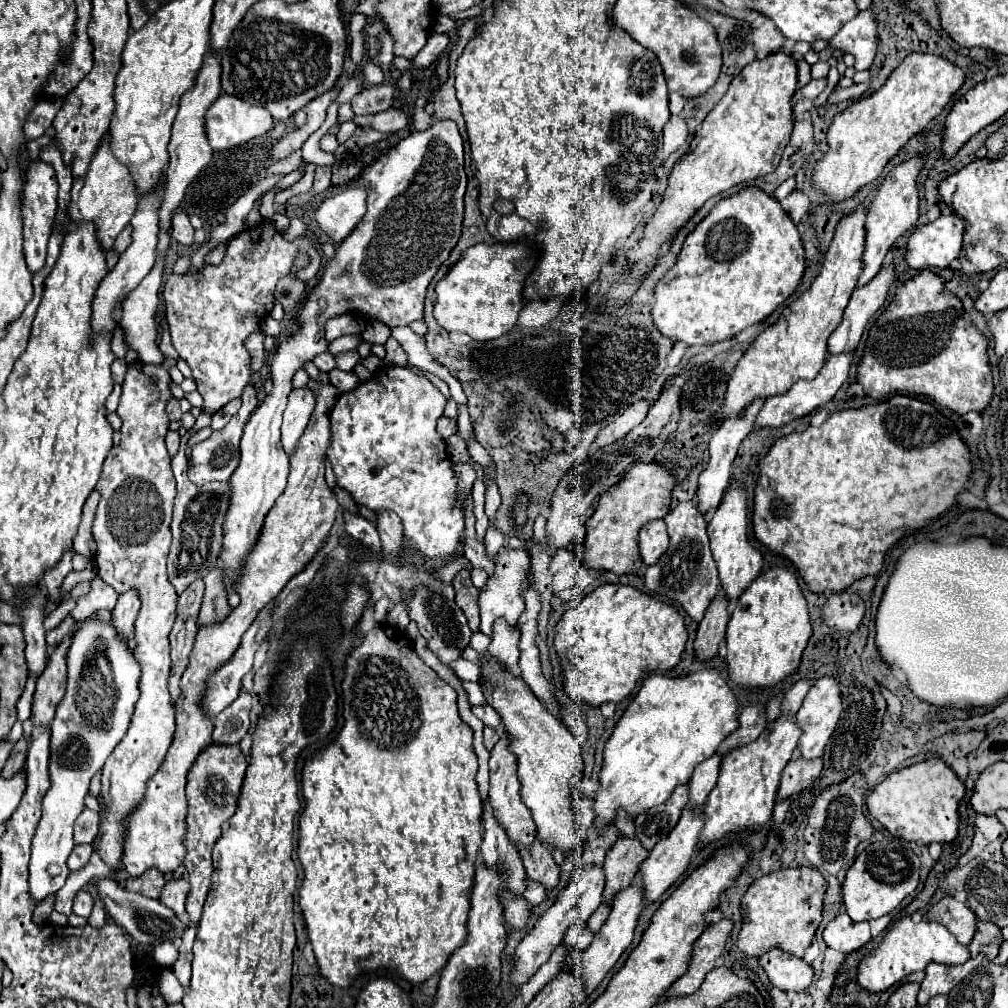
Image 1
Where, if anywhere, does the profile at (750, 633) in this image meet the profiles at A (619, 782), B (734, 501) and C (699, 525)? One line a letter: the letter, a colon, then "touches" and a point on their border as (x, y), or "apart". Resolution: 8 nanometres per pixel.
A: touches (730, 681)
B: touches (750, 583)
C: apart

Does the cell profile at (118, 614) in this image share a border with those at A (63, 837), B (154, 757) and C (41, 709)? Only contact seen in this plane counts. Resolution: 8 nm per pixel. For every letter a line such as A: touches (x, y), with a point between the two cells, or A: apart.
A: touches (117, 631)
B: touches (138, 610)
C: apart

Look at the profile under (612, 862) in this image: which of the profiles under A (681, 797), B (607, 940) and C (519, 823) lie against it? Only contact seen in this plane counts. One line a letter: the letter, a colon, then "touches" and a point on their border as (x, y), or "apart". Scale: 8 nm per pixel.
A: touches (642, 843)
B: touches (623, 889)
C: apart

